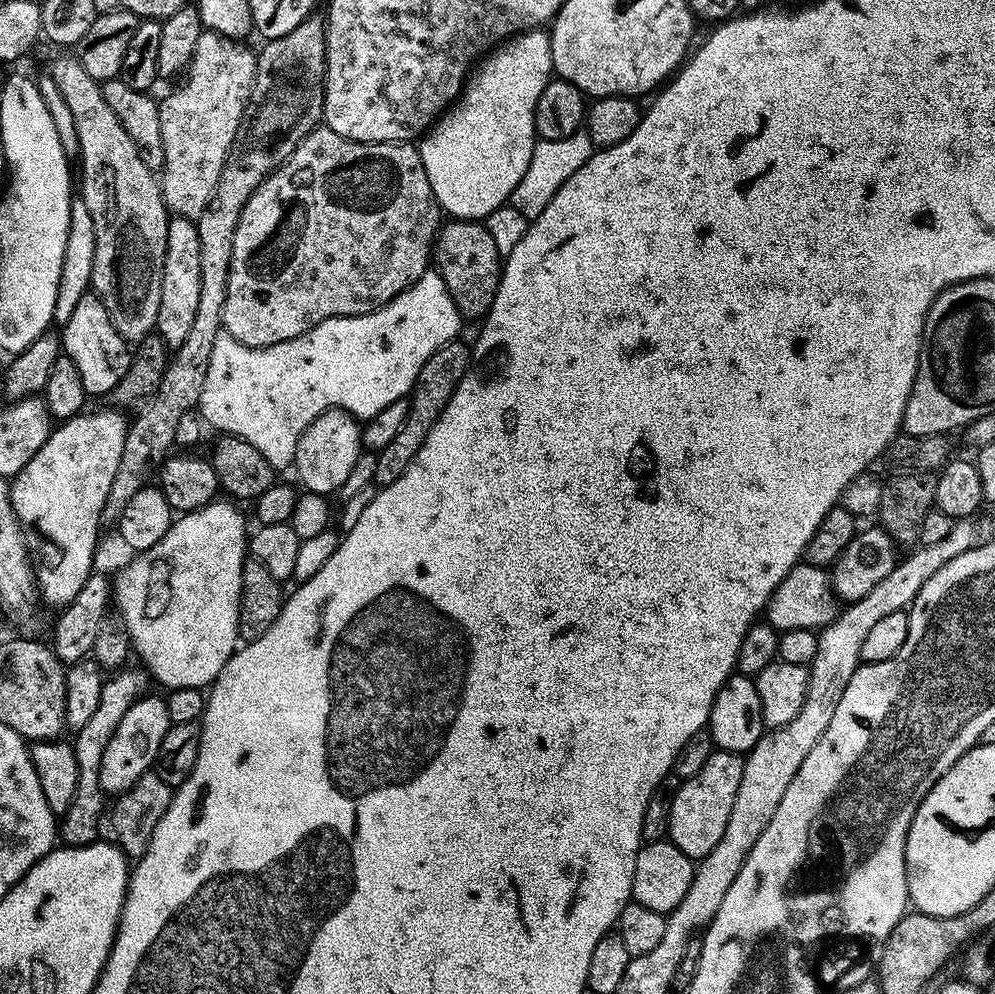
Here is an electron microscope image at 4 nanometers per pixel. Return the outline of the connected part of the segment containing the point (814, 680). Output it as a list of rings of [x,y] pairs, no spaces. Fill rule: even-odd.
[[[973,519],[955,520],[952,523],[948,537],[942,538],[939,542],[934,542],[931,546],[921,545],[910,556],[904,557],[896,564],[894,570],[890,572],[870,590],[865,598],[849,603],[832,620],[827,627],[819,631],[816,654],[808,665],[809,676],[806,694],[806,702],[802,704],[796,718],[789,722],[790,738],[822,738],[827,726],[834,718],[834,713],[842,700],[843,691],[849,685],[856,671],[852,669],[852,652],[861,656],[863,639],[867,632],[881,618],[886,615],[907,609],[918,590],[922,588],[946,564],[951,558],[956,558],[958,554],[965,553],[966,550],[975,547],[978,537],[974,528]]]

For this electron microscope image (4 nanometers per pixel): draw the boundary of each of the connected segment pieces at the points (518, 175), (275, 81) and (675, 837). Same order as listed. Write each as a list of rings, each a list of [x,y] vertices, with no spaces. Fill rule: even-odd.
[[[533,30],[513,36],[483,57],[459,99],[419,141],[422,166],[426,170],[426,178],[430,178],[430,190],[434,190],[434,198],[449,217],[478,222],[487,219],[486,216],[511,199],[514,186],[522,180],[530,164],[537,141],[533,126],[534,107],[552,75],[552,42],[549,33]]]
[[[313,14],[307,16],[298,26],[294,26],[294,30],[290,30],[290,34],[282,34],[282,38],[274,38],[267,41],[263,46],[264,49],[259,49],[256,58],[256,81],[250,90],[250,98],[248,105],[244,111],[244,117],[240,123],[238,134],[234,138],[232,148],[228,152],[228,157],[224,163],[224,169],[220,177],[222,178],[267,178],[267,176],[276,168],[281,168],[284,163],[290,158],[290,154],[294,154],[294,150],[302,142],[302,138],[306,138],[306,134],[310,134],[315,128],[321,127],[324,118],[324,63],[326,62],[326,54],[324,53],[324,29],[326,20],[323,15]]]
[[[714,750],[710,758],[706,758],[702,770],[683,780],[674,794],[666,836],[671,844],[678,846],[678,850],[682,850],[682,854],[689,856],[693,862],[699,862],[710,854],[710,850],[714,850],[714,846],[726,832],[734,798],[741,785],[744,762],[745,757],[741,753]]]

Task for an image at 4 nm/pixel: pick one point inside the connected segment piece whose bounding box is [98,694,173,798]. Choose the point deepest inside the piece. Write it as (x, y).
(131, 752)

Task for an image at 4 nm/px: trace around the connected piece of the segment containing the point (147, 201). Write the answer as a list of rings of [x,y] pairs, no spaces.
[[[75,54],[60,56],[50,65],[58,91],[74,117],[74,126],[80,143],[80,172],[78,168],[78,196],[84,201],[90,218],[94,218],[94,274],[91,291],[106,306],[110,322],[122,339],[139,342],[153,335],[158,304],[161,301],[163,259],[166,256],[166,238],[170,213],[160,193],[157,173],[149,170],[134,146],[134,138],[126,134],[126,126],[118,122],[118,114],[110,110],[109,103],[100,89],[101,81],[90,78]]]

